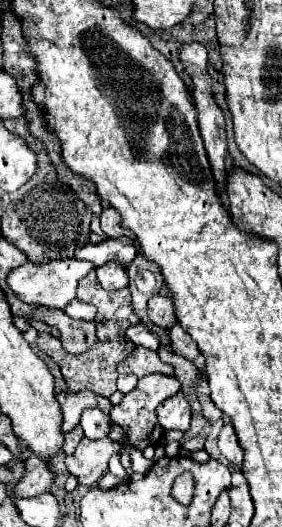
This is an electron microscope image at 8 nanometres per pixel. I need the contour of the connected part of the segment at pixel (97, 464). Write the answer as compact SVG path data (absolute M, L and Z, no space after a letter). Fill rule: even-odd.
M83 437L79 447L75 449L73 455L67 455L65 465L71 475L79 479L83 485L95 485L105 473L107 473L107 463L113 455L119 455L121 445L115 445L109 437L91 441Z

